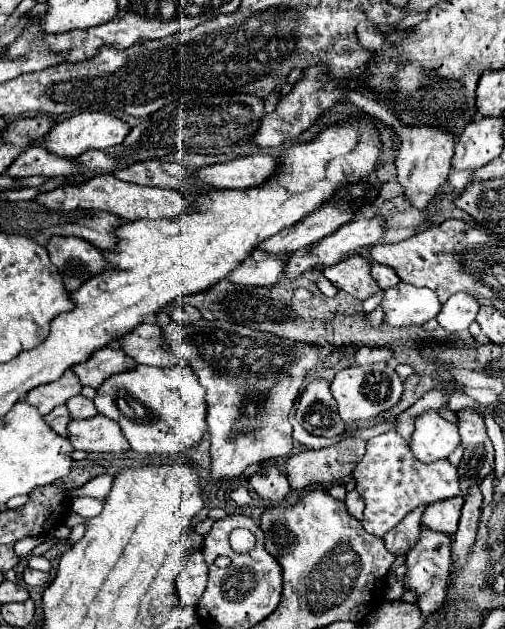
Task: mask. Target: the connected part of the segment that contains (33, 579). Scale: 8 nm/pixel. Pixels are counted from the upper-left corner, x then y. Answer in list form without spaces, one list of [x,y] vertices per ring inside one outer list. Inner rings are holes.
[[[26,568],[26,570],[24,570],[24,582],[26,582],[26,584],[29,586],[41,586],[47,582],[47,580],[47,573],[38,570],[30,570],[30,568]]]

